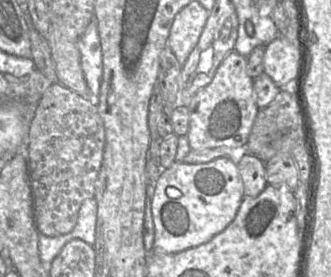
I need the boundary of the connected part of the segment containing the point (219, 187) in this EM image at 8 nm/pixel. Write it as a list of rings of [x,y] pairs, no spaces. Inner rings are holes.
[[[222,156],[198,164],[175,161],[169,168],[162,170],[152,198],[151,210],[155,227],[153,253],[175,254],[207,243],[234,220],[243,198],[244,186],[238,166],[229,157]]]

